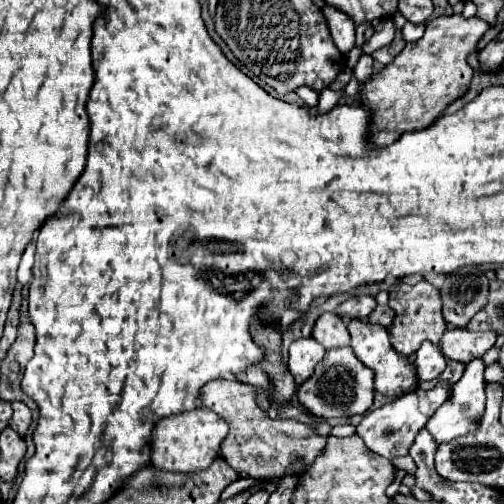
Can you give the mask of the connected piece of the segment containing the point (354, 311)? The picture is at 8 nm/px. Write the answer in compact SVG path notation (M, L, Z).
M354 296L354 298L348 298L346 302L342 302L338 308L336 308L336 314L342 316L342 318L368 318L368 314L374 310L376 306L376 300L372 296Z

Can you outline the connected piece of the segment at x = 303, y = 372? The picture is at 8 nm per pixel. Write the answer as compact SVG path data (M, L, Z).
M300 338L290 344L288 366L290 366L290 372L294 374L296 386L306 382L314 374L314 368L324 358L324 352L326 352L324 346L320 346L312 338Z

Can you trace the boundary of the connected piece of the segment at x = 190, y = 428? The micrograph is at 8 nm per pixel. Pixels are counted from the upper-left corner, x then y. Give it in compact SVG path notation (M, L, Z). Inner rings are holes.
M198 406L198 410L188 410L186 414L174 414L174 418L162 418L154 428L152 444L152 464L166 472L198 472L208 468L220 452L220 444L228 434L228 424L222 416L212 410Z

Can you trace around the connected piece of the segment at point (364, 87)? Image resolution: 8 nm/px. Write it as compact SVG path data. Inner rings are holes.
M460 14L440 16L426 24L426 32L418 42L406 48L384 66L378 74L360 84L360 102L370 110L370 136L376 148L390 146L404 132L422 130L430 126L454 100L458 100L470 86L472 68L466 62L468 54L476 52L480 36L490 26L480 18L464 20Z

